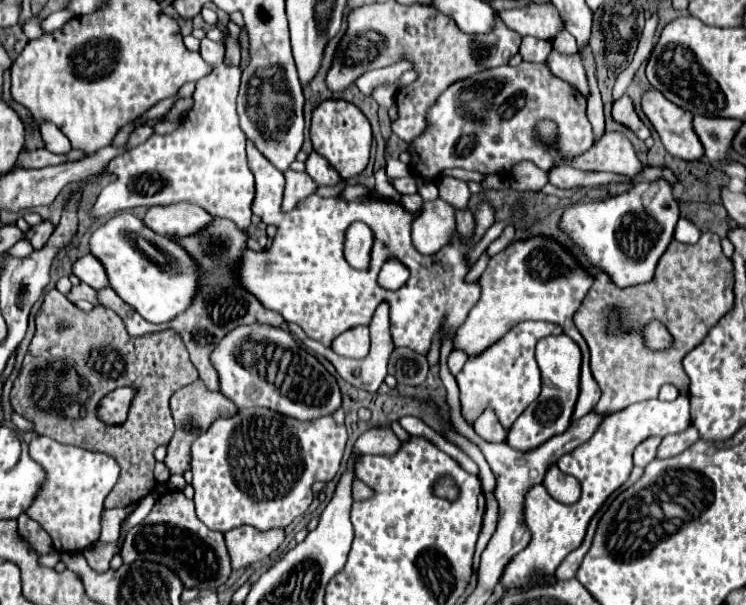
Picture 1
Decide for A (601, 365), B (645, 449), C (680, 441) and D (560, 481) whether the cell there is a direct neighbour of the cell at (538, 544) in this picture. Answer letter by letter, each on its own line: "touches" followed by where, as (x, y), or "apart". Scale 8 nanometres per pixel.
A: touches (632, 404)
B: touches (639, 444)
C: touches (678, 432)
D: touches (566, 475)

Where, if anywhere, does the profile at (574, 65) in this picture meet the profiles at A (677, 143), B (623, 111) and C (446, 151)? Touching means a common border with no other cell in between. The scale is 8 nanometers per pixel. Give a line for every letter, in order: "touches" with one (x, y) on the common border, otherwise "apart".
A: apart
B: apart
C: touches (565, 79)

